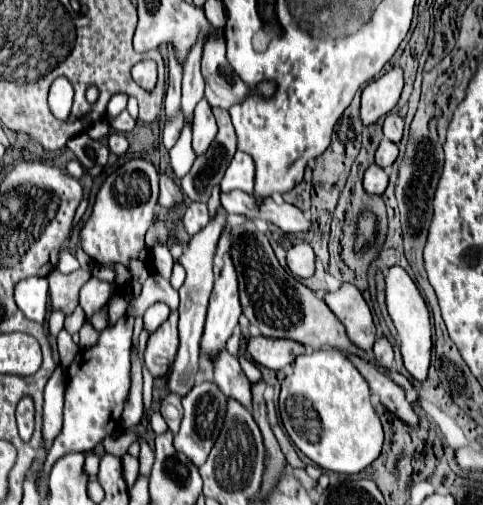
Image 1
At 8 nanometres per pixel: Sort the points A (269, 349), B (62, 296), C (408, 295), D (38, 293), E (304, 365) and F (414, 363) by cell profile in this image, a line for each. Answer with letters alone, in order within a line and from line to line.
A
B
C F
D
E

